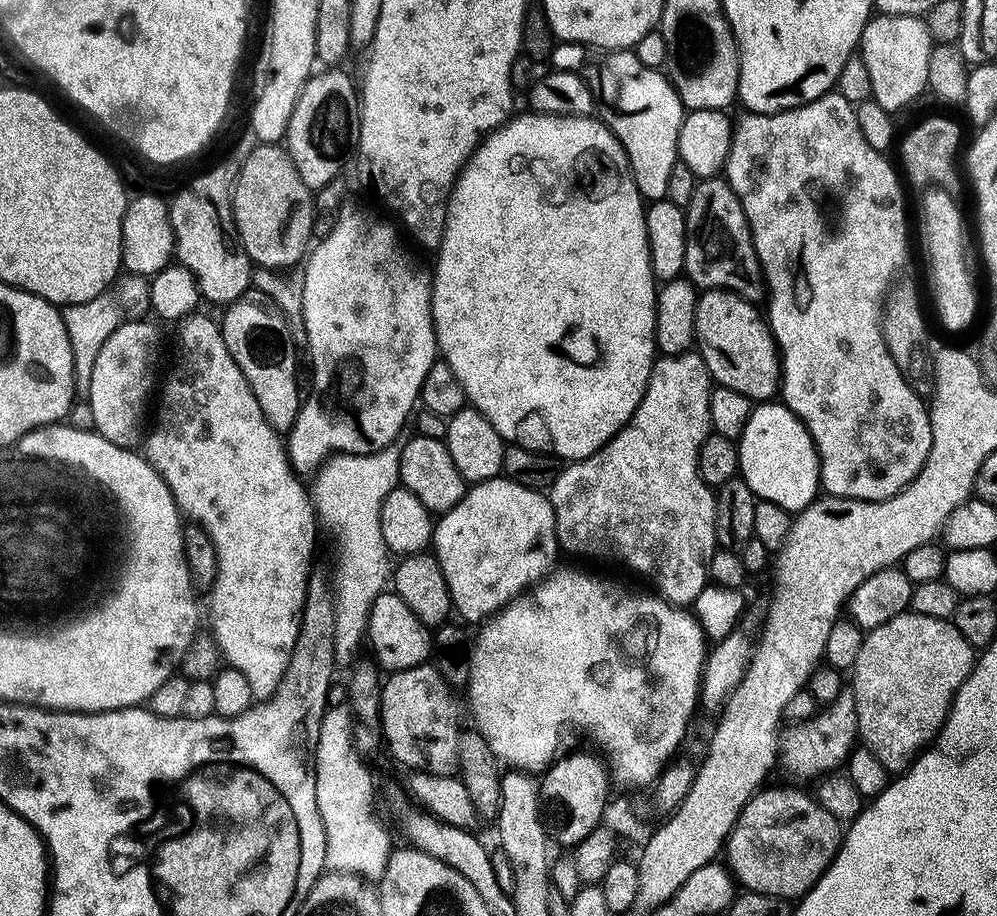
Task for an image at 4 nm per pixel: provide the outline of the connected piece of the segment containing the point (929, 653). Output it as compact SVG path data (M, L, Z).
M913 610L901 616L890 618L882 626L871 629L862 642L858 662L850 669L850 676L856 679L854 703L860 713L862 736L867 747L886 766L890 774L903 774L912 767L913 760L925 751L939 737L948 713L956 701L956 694L968 681L968 675L976 667L977 649L973 648L953 626L951 619L930 617Z

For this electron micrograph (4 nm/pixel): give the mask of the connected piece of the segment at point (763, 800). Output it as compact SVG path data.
M767 788L750 797L738 814L726 841L726 864L741 889L761 892L767 896L800 898L819 882L821 874L830 867L832 859L839 852L842 824L809 793L807 796L796 788Z

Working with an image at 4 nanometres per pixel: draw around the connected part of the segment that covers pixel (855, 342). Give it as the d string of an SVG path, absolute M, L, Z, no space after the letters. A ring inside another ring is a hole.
M835 90L803 104L800 108L787 108L784 112L745 111L743 115L740 121L735 121L724 172L728 185L742 202L742 210L752 231L754 250L758 254L760 268L764 271L766 305L768 304L766 319L776 340L776 347L780 349L779 399L804 423L812 441L816 443L816 453L820 459L820 482L827 495L851 500L885 500L902 491L919 474L932 441L932 427L928 421L925 401L909 386L906 378L902 378L902 370L894 366L894 358L890 358L890 350L886 350L880 325L884 301L890 289L897 283L896 275L903 270L904 263L908 260L908 216L904 213L901 177L894 164L892 169L891 162L887 160L889 157L874 150L874 146L870 146L870 142L862 138L854 105L846 102L846 98L842 98Z

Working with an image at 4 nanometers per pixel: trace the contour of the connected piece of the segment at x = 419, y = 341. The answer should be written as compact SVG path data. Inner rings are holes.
M345 203L335 213L336 225L333 232L324 240L319 241L311 249L305 270L305 324L306 336L309 338L307 355L312 355L312 393L303 397L300 413L294 426L286 433L286 451L292 470L297 474L315 473L320 465L333 454L356 452L365 456L371 452L380 452L397 439L396 435L404 428L412 407L417 407L420 399L420 387L426 382L426 374L430 374L430 366L438 359L436 346L436 331L432 321L432 278L429 269L420 268L420 264L408 253L408 248L396 237L396 232L384 220L371 216L364 208L356 204Z

